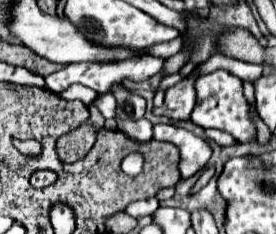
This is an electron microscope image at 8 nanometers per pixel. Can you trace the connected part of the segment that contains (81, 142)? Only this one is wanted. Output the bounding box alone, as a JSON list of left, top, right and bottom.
[57,104,103,164]

